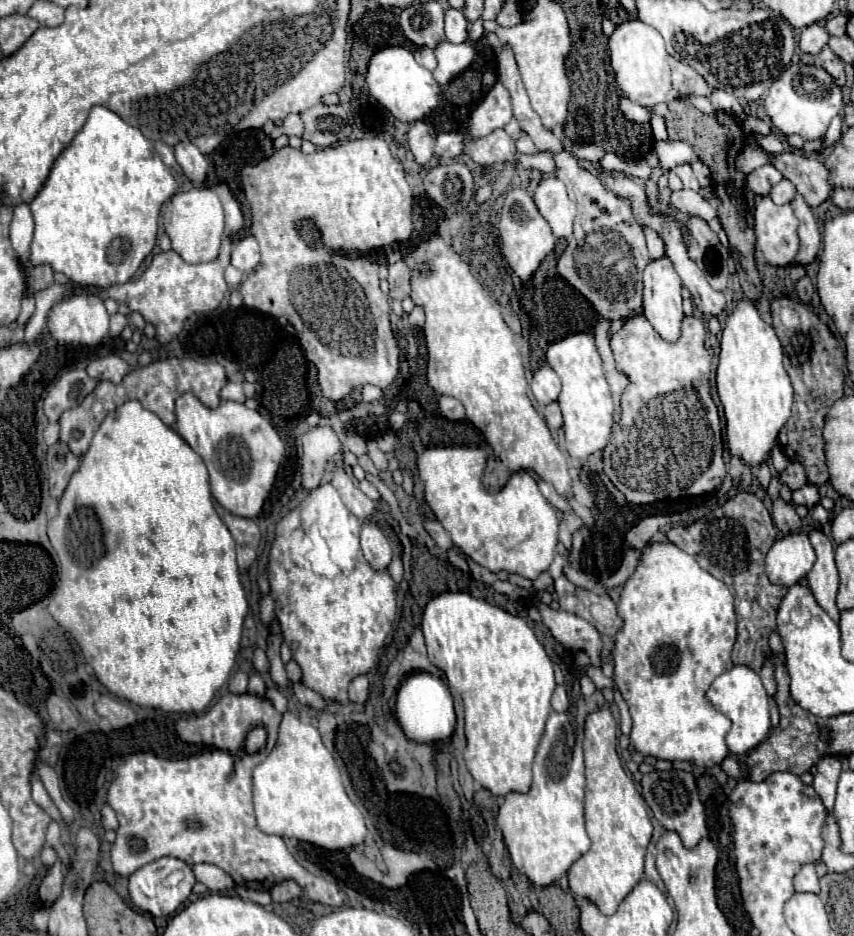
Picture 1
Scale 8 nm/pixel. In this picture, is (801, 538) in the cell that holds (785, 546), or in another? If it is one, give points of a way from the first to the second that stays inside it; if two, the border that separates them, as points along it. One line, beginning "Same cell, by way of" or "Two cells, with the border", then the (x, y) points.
Same cell, by way of (792, 539)

